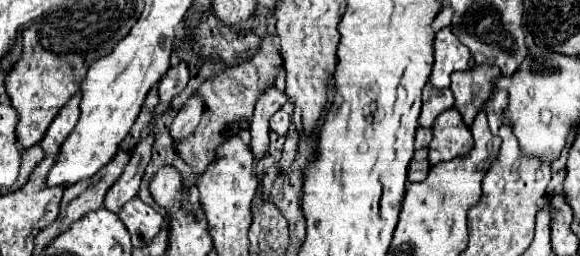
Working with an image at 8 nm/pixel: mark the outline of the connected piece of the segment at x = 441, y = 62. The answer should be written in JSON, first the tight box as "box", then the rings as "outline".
{"box":[429,26,471,88],"outline":[[[451,26],[441,28],[435,34],[435,42],[433,42],[433,72],[429,76],[429,82],[437,88],[447,88],[451,84],[449,76],[455,70],[465,70],[471,58],[471,52],[467,46],[463,46],[463,42],[453,34]]]}

